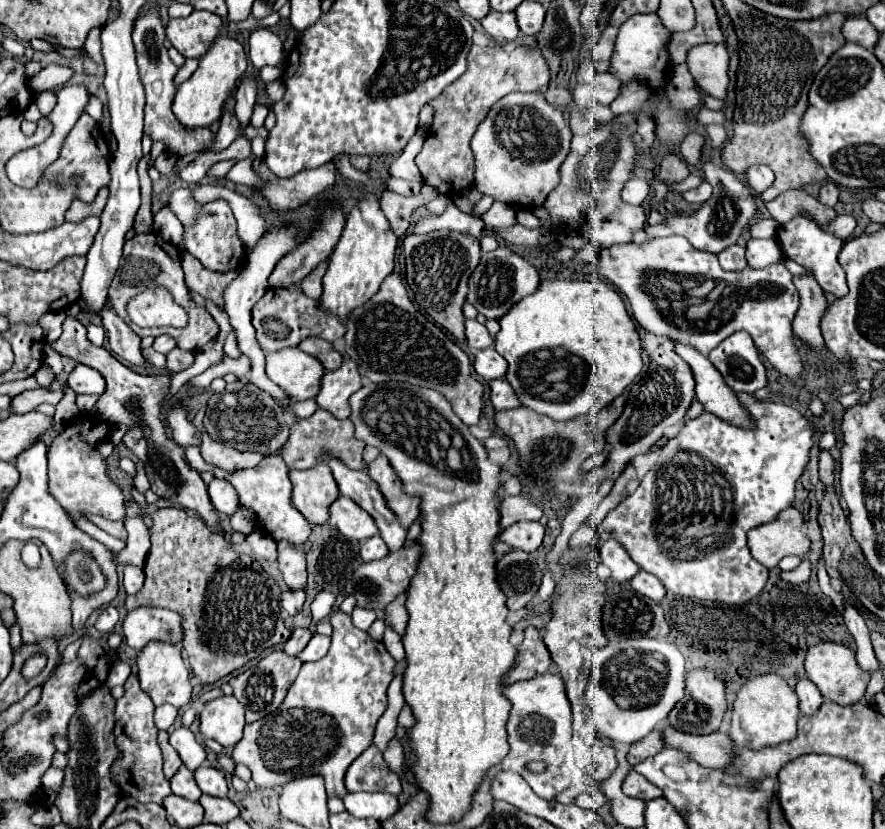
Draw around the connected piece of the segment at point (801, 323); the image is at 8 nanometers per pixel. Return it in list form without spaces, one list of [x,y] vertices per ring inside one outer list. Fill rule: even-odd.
[[[808,273],[804,277],[794,277],[796,287],[800,291],[800,311],[796,313],[794,319],[794,333],[818,355],[826,357],[828,349],[822,339],[820,331],[820,321],[822,315],[828,309],[828,299],[824,297],[824,291],[816,283],[814,275]]]

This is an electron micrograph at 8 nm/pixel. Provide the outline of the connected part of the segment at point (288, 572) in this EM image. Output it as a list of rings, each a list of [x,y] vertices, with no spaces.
[[[290,541],[278,543],[278,569],[288,589],[306,587],[306,551]]]

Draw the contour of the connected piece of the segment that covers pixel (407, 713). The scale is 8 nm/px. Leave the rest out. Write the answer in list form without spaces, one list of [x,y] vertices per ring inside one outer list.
[[[406,705],[406,707],[400,711],[400,715],[398,715],[398,725],[404,727],[404,729],[412,729],[412,727],[416,725],[416,719],[414,719],[414,713],[412,713],[410,705]]]

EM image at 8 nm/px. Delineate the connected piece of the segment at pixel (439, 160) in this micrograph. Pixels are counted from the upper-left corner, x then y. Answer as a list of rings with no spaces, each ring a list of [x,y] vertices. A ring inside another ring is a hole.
[[[502,45],[492,47],[472,47],[468,53],[468,67],[464,75],[460,75],[450,87],[442,91],[432,103],[436,107],[436,115],[432,121],[432,127],[426,133],[426,141],[422,151],[416,157],[416,165],[422,173],[424,183],[434,187],[442,195],[460,195],[466,189],[474,187],[472,179],[472,149],[470,139],[472,131],[476,131],[480,119],[488,113],[488,107],[502,99],[508,93],[522,91],[522,93],[534,93],[540,91],[544,85],[548,85],[550,71],[540,55],[538,49],[528,47],[514,47],[512,51],[506,51]]]

